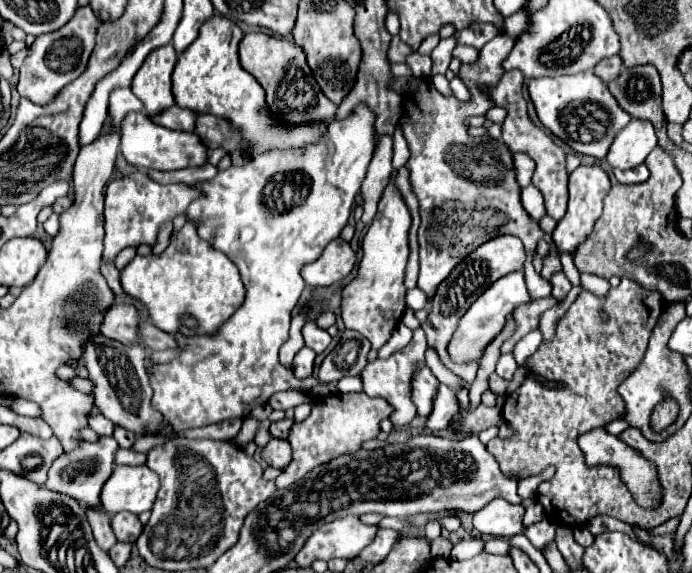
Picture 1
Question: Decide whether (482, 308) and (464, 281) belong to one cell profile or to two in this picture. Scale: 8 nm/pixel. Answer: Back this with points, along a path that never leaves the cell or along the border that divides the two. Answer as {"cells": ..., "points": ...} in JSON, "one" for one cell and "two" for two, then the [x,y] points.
{"cells":"two","points":[[447,350],[447,345],[459,324],[460,318],[467,312],[467,309],[500,278],[503,278],[505,275],[514,274],[517,271],[523,271]]}

